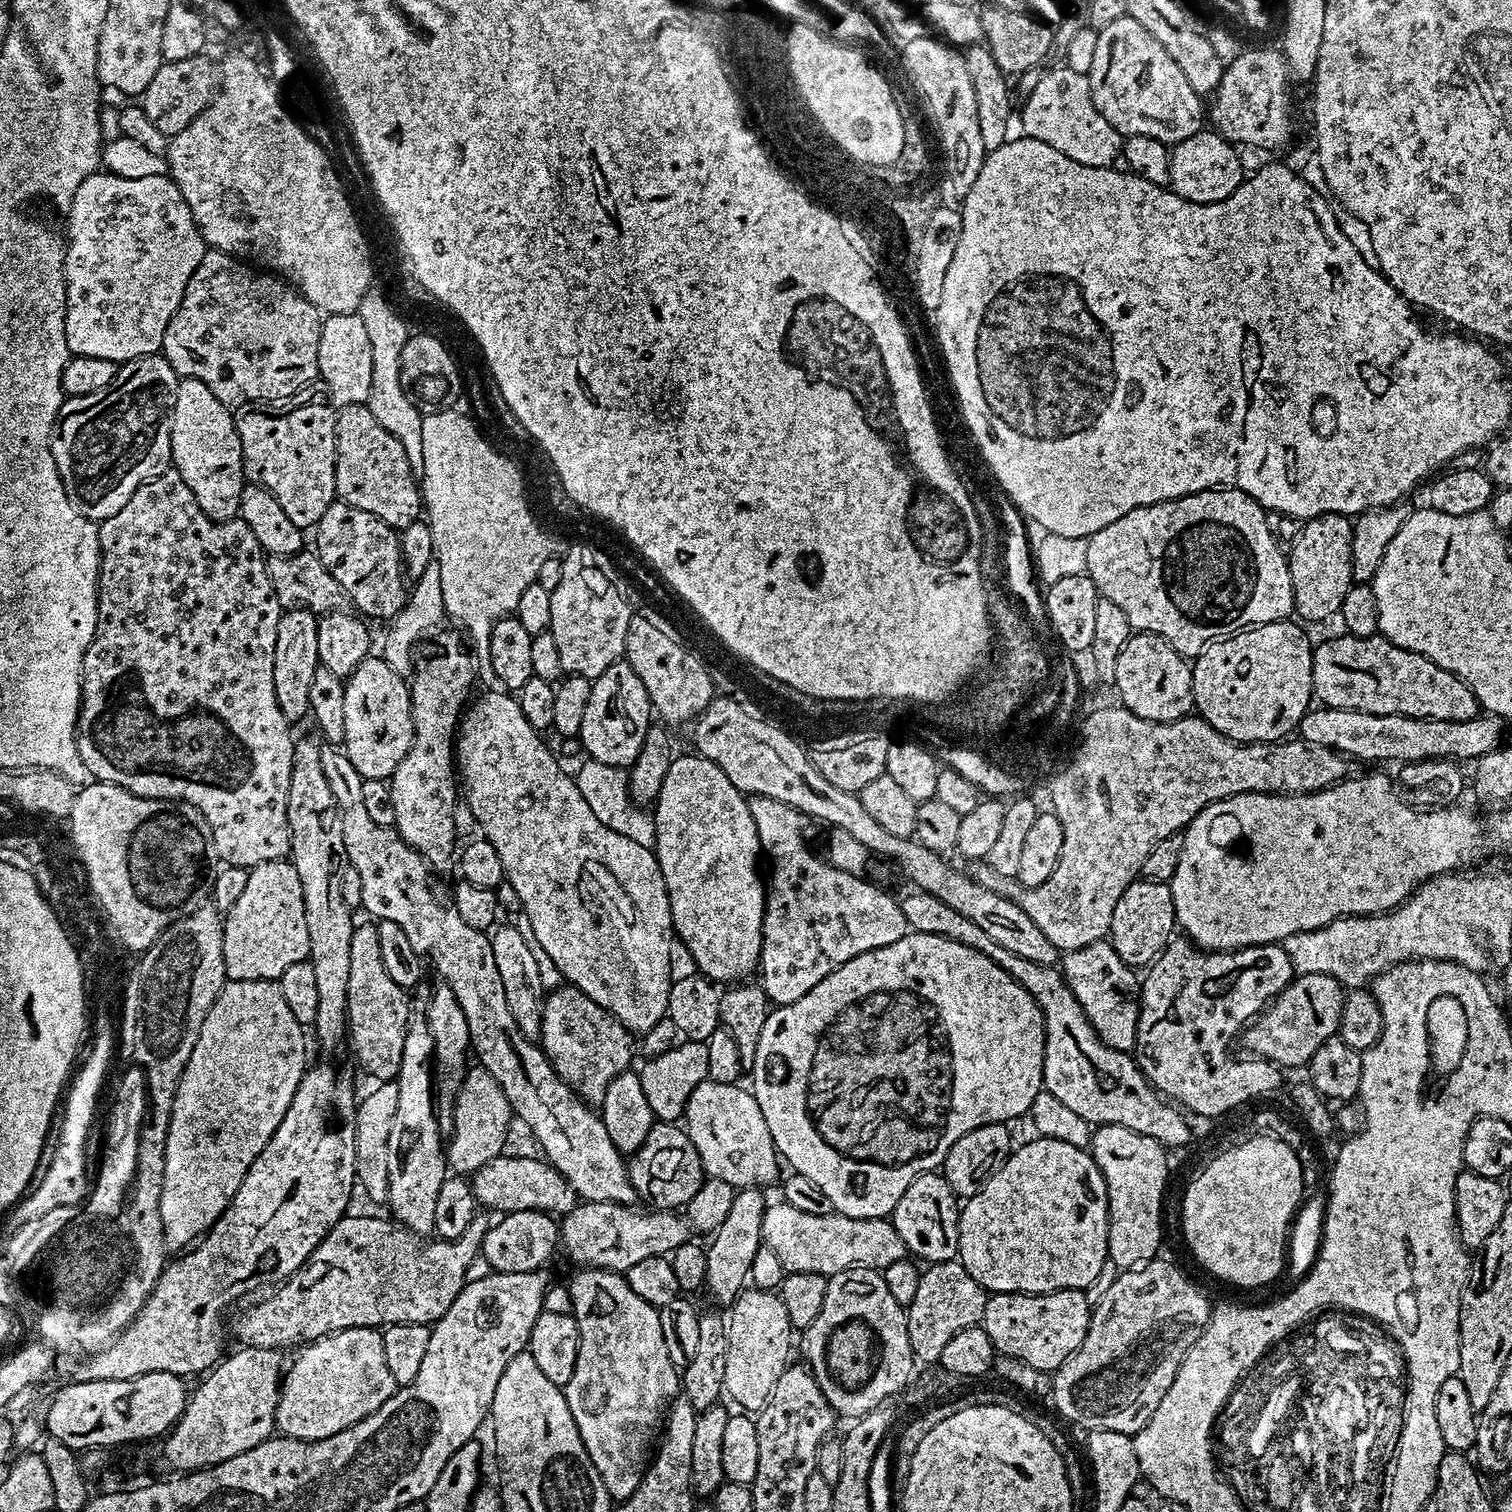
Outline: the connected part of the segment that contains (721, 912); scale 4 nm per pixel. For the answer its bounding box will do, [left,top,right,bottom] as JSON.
[654,754,766,986]

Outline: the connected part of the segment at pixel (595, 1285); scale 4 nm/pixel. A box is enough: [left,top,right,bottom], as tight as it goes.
[562,1266,682,1502]

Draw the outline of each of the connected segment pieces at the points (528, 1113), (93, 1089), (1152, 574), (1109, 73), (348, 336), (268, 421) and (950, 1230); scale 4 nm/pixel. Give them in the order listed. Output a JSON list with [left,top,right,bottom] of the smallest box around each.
[[319,742,636,1205],[7,1060,110,1230],[1086,486,1293,658],[1087,14,1205,146],[318,312,370,404],[234,403,337,530],[890,1171,961,1265]]

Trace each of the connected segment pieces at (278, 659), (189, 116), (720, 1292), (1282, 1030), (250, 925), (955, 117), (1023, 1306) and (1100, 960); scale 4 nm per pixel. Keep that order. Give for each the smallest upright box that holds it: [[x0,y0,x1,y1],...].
[[274,606,320,726],[142,55,218,137],[706,1186,766,1306],[1243,974,1346,1069],[222,859,309,982],[903,38,985,201],[982,1288,1092,1374],[1062,939,1141,1053]]

